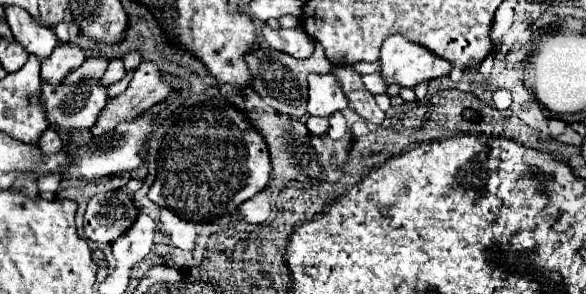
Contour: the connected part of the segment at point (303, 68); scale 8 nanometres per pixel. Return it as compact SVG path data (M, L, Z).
M317 47L313 57L305 59L305 61L293 59L291 55L285 55L281 51L257 49L257 51L253 51L253 55L249 53L247 63L249 63L249 71L253 75L253 87L257 89L259 97L265 99L269 103L269 107L275 109L277 113L291 115L291 117L303 117L307 113L307 75L309 73L323 75L323 73L329 73L329 69L333 67L329 63L329 59L325 57L325 53L321 51L321 47Z

